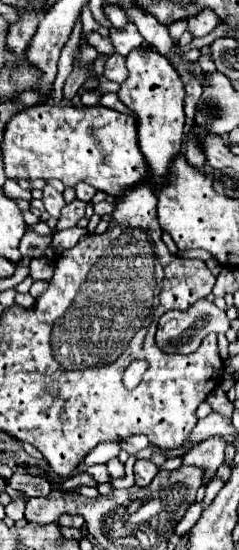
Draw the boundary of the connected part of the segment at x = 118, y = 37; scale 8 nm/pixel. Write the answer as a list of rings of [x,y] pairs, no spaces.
[[[127,22],[121,30],[111,28],[109,30],[109,38],[113,42],[115,52],[119,52],[123,56],[127,56],[129,50],[133,50],[133,48],[137,48],[137,46],[141,46],[145,42],[141,38],[141,34],[137,34],[137,26],[133,26],[133,22]]]

